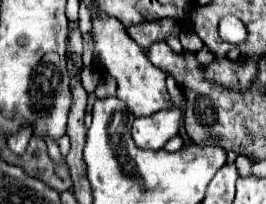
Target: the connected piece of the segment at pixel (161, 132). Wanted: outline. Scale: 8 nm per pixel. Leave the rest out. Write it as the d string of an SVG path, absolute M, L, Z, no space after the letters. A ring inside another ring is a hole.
M173 106L171 110L157 112L149 118L135 118L131 136L139 148L145 150L159 150L163 144L179 134L179 124L181 124L181 110Z

